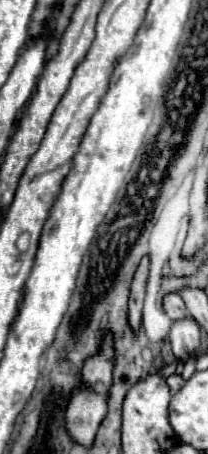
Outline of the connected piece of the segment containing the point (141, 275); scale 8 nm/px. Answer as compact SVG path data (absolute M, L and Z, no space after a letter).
M143 256L135 272L135 278L131 282L131 296L129 296L129 324L135 332L141 326L141 310L143 310L143 300L145 300L147 276L149 276L149 256Z

